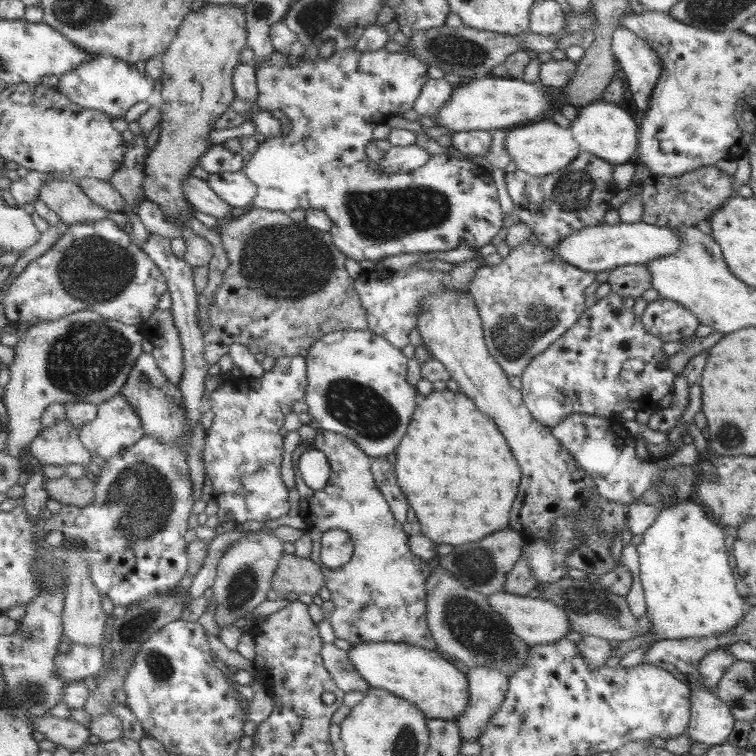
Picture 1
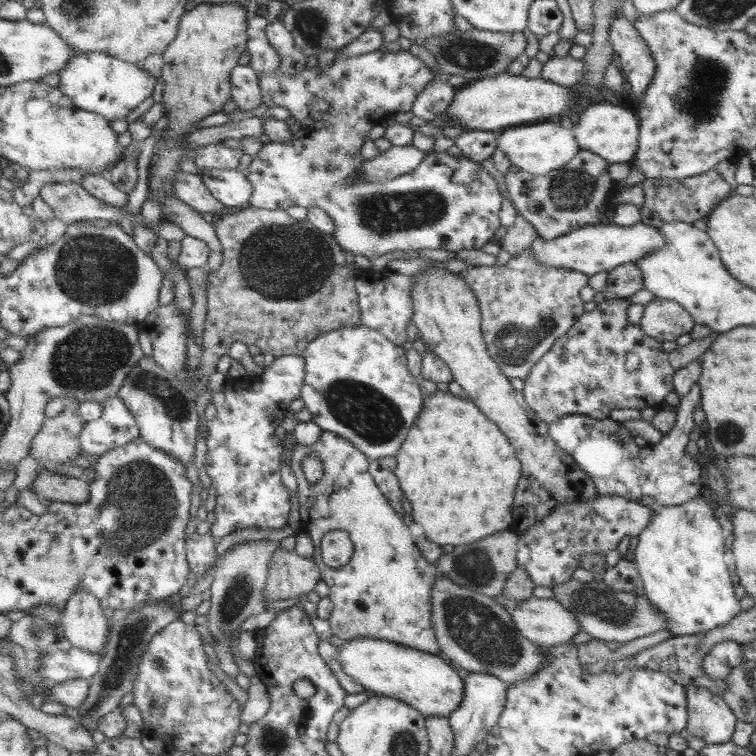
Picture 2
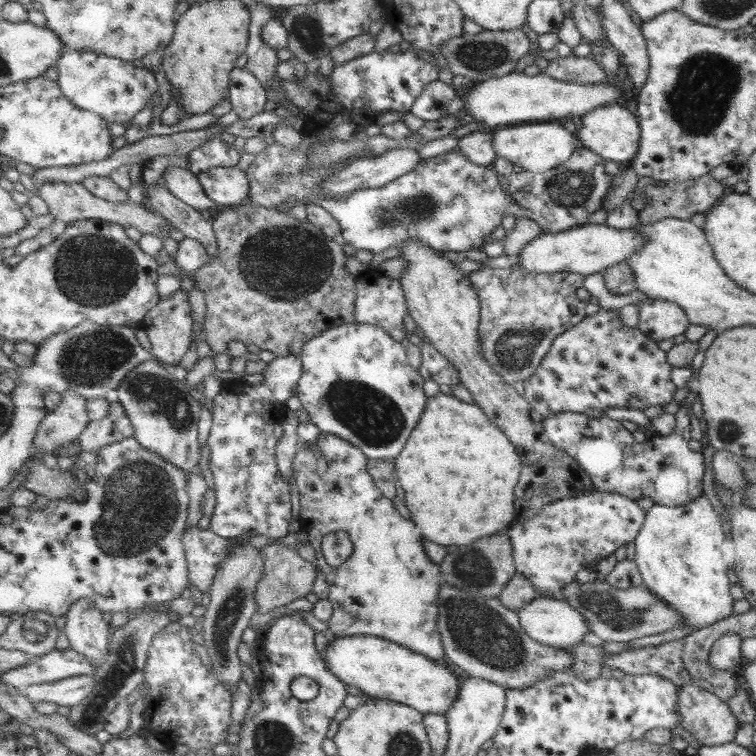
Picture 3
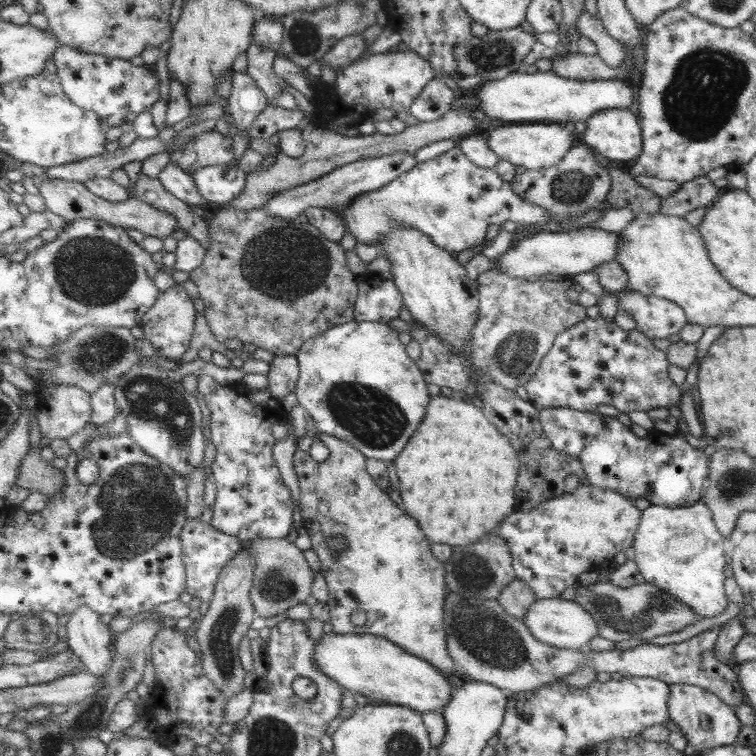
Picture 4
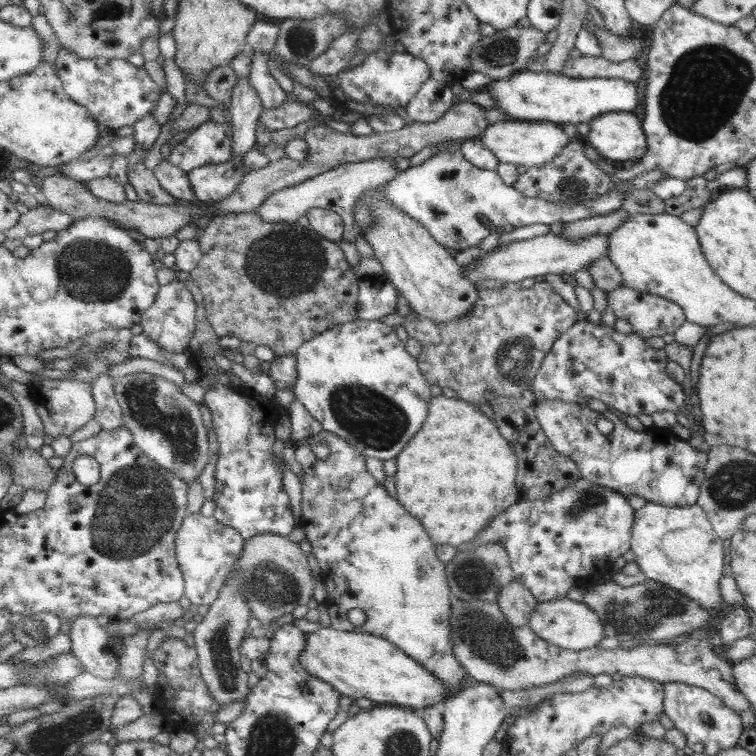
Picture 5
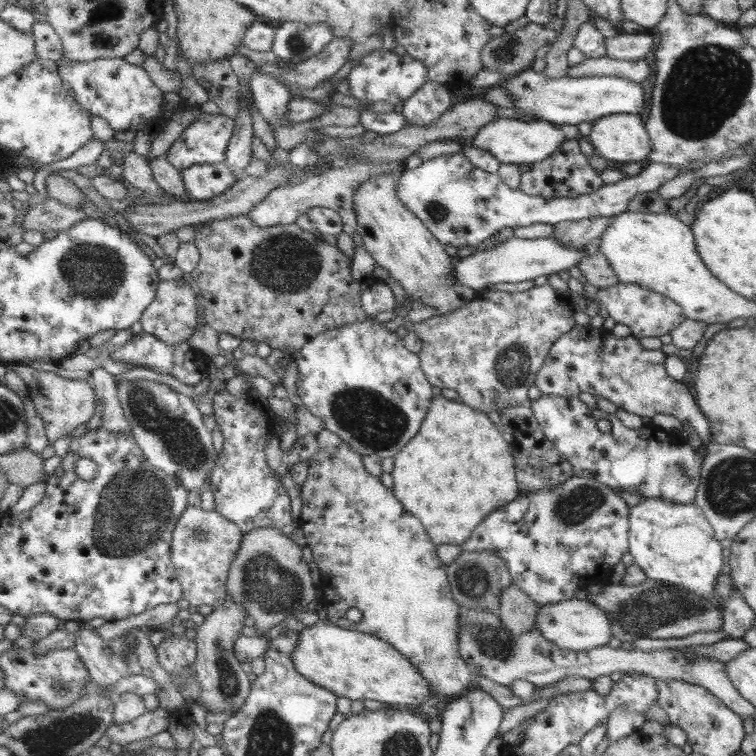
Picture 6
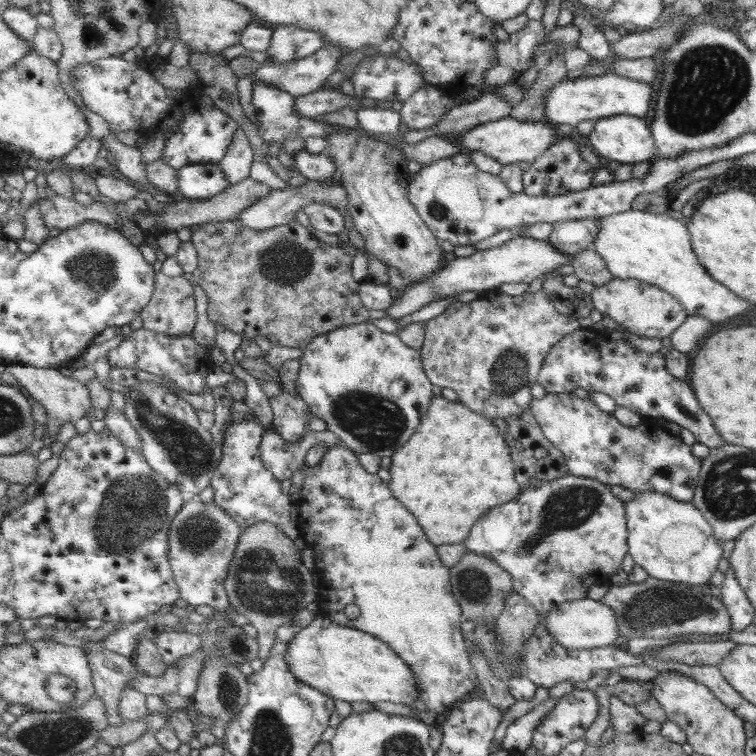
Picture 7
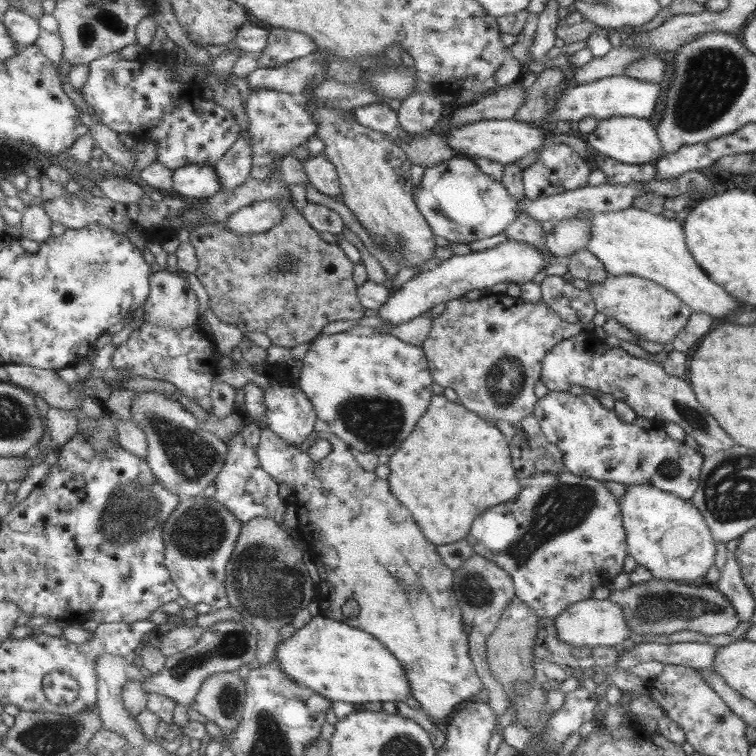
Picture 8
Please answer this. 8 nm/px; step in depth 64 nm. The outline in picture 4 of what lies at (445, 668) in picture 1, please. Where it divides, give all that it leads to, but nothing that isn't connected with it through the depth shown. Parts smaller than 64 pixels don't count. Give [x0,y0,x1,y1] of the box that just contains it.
[314,631,456,714]

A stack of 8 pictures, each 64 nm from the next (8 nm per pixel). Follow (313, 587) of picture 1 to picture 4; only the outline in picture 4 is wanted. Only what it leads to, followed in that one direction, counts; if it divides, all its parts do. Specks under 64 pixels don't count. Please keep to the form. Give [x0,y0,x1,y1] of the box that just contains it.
[249,538,315,618]

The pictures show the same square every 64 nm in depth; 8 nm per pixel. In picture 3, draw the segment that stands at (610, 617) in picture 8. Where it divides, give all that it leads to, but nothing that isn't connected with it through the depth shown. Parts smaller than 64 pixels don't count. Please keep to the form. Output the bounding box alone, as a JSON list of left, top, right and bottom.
[517,596,591,649]

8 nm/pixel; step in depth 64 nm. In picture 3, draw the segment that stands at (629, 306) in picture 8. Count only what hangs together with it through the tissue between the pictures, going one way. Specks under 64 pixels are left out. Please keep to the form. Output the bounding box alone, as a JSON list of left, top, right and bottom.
[637,298,689,340]

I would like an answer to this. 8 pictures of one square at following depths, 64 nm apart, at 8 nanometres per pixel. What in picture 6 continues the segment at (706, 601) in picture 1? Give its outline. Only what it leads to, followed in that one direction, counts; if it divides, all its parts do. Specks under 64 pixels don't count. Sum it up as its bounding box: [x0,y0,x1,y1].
[627,497,726,600]

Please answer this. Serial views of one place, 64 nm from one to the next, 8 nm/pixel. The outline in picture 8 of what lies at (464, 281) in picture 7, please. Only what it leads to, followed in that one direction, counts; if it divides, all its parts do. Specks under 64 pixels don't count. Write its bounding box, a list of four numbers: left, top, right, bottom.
[377,242,553,325]

